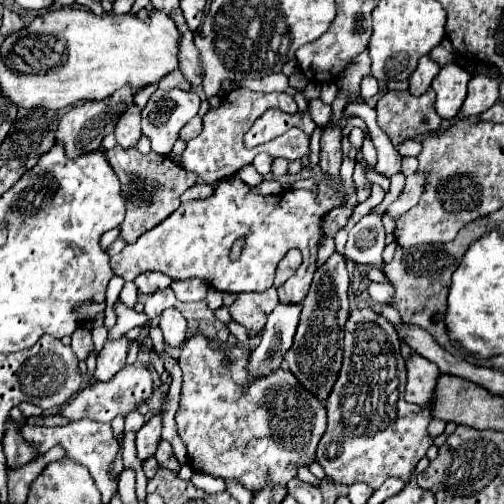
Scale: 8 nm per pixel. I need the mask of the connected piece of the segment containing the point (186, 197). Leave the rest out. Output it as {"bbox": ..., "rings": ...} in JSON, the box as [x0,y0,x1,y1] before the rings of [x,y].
{"bbox":[180,184,214,202],"rings":[[[196,184],[192,188],[188,188],[180,200],[182,202],[192,202],[192,200],[204,200],[204,198],[210,198],[210,194],[214,192],[214,188],[210,184]]]}

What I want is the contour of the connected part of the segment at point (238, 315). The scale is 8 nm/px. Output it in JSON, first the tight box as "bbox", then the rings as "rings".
{"bbox":[228,288,278,336],"rings":[[[270,288],[266,292],[238,294],[228,310],[232,320],[246,326],[248,336],[256,336],[264,328],[266,316],[274,310],[276,304],[278,304],[278,294],[274,288]]]}

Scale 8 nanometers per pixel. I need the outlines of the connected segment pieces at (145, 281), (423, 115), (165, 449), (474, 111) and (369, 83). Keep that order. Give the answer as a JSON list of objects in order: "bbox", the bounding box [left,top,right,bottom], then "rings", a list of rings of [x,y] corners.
[{"bbox":[134,272,172,294],"rings":[[[146,272],[146,274],[140,274],[136,280],[134,280],[134,284],[138,286],[138,290],[142,292],[142,294],[154,294],[154,292],[158,292],[158,290],[164,290],[164,288],[168,288],[170,284],[172,284],[172,278],[170,276],[166,276],[166,274],[160,274],[160,272]]]},{"bbox":[376,88,442,146],"rings":[[[428,88],[422,96],[412,96],[408,90],[388,90],[376,104],[378,126],[388,134],[392,146],[400,146],[404,140],[418,134],[434,134],[440,130],[442,118],[434,110],[434,90]]]},{"bbox":[156,442,180,470],"rings":[[[160,442],[160,446],[158,446],[158,450],[156,450],[156,460],[158,460],[158,464],[160,466],[164,466],[164,468],[170,468],[170,470],[176,470],[180,464],[178,464],[178,460],[174,458],[174,454],[172,454],[172,446],[170,446],[170,442]]]},{"bbox":[462,76,498,116],"rings":[[[474,76],[468,84],[468,98],[462,104],[462,116],[478,116],[498,100],[498,84],[486,76]]]},{"bbox":[360,76,378,100],"rings":[[[364,76],[362,82],[360,82],[360,94],[362,94],[362,98],[368,100],[368,98],[372,98],[376,92],[378,92],[378,82],[376,82],[376,78]]]}]

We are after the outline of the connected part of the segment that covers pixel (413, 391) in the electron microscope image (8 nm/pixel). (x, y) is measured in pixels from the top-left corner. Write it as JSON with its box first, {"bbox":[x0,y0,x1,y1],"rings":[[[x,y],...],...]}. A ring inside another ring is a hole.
{"bbox":[406,356,440,406],"rings":[[[412,356],[406,362],[408,368],[408,384],[406,384],[406,402],[418,404],[418,406],[432,406],[434,400],[434,386],[438,384],[440,370],[430,360],[422,356]]]}

